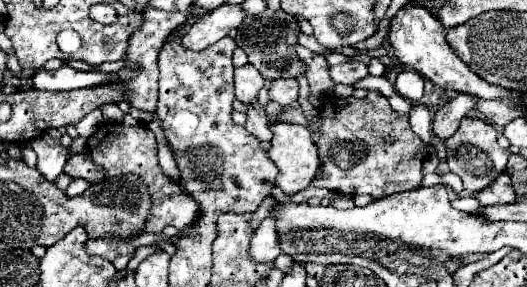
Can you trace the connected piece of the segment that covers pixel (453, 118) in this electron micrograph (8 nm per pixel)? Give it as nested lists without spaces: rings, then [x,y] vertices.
[[[459,94],[457,98],[453,98],[451,102],[447,102],[433,118],[433,132],[435,132],[435,138],[437,140],[447,140],[451,138],[457,128],[459,128],[459,122],[461,118],[467,116],[469,110],[475,110],[475,104],[477,104],[479,98],[471,96],[471,94]]]

